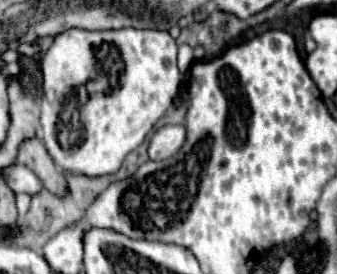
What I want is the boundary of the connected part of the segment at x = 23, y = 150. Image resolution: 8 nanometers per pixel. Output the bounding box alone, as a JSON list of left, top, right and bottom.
[16,138,66,194]

